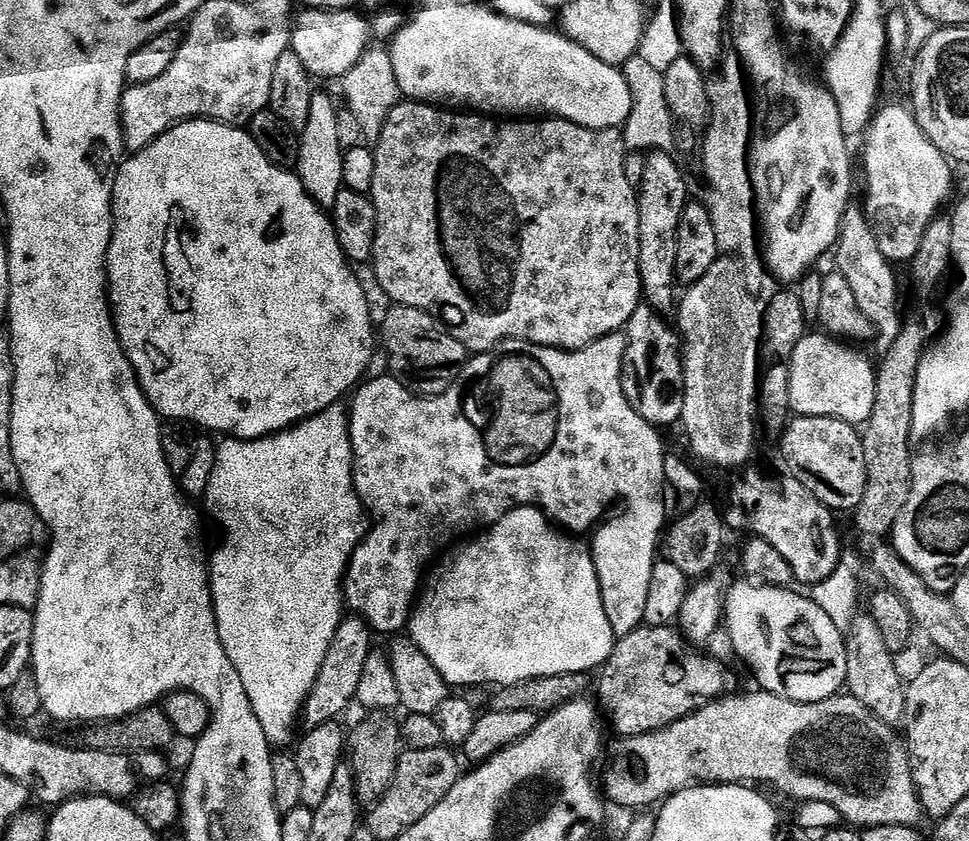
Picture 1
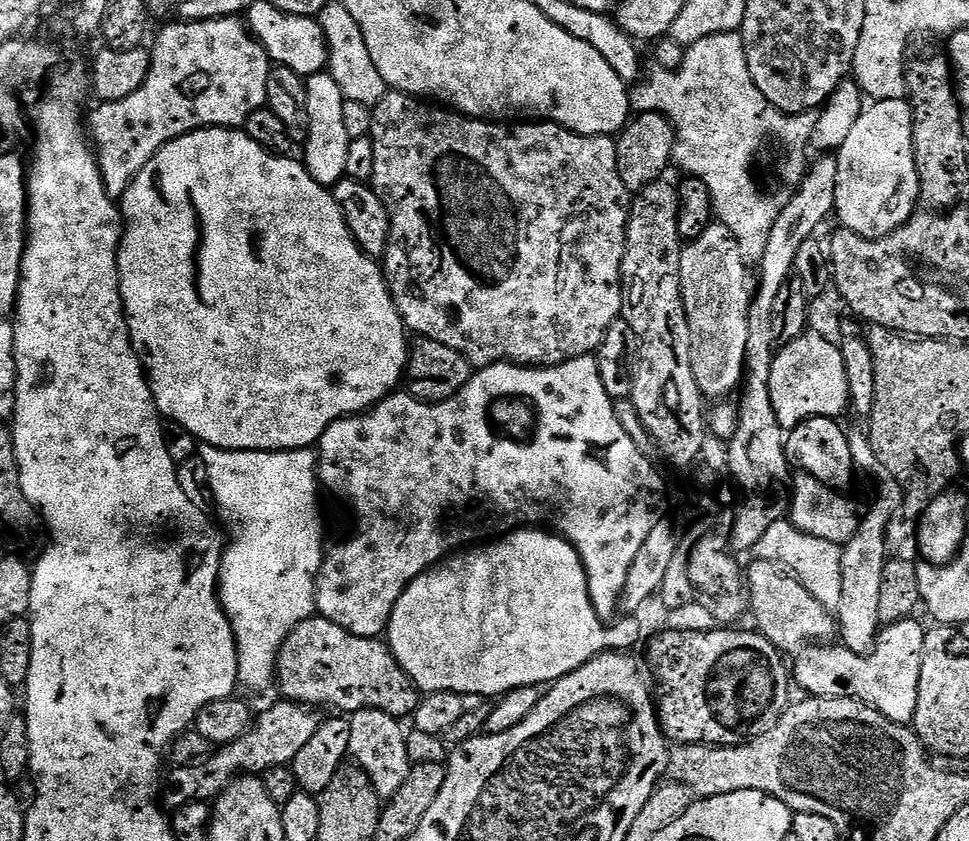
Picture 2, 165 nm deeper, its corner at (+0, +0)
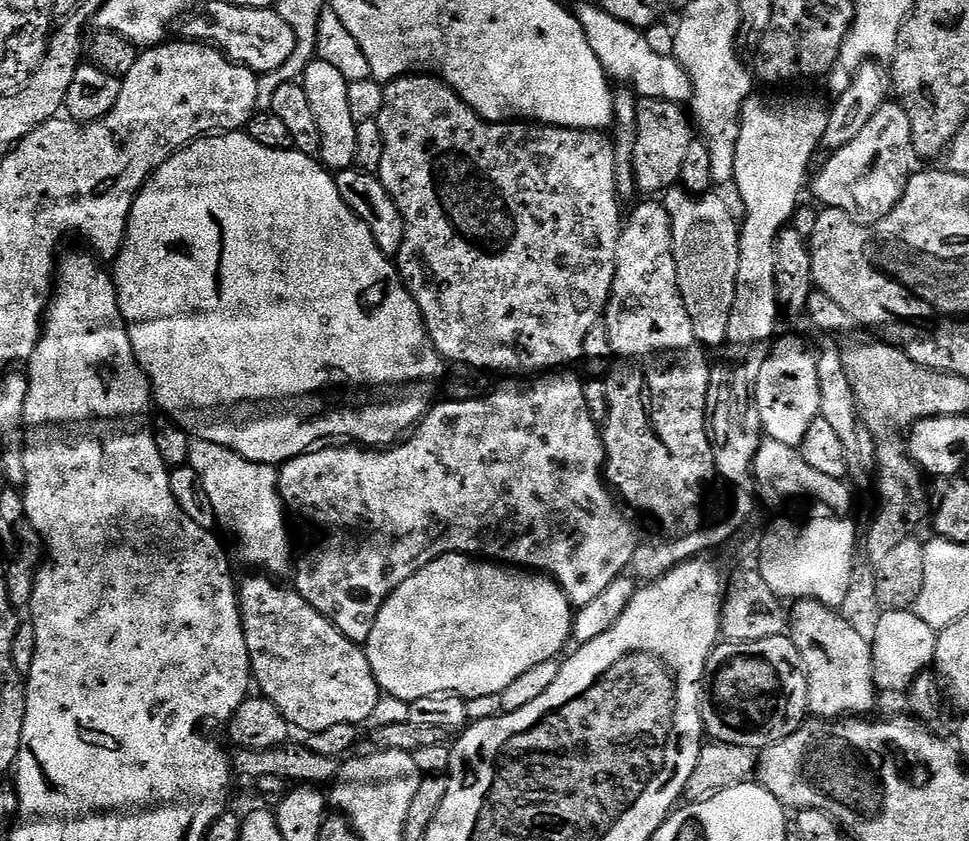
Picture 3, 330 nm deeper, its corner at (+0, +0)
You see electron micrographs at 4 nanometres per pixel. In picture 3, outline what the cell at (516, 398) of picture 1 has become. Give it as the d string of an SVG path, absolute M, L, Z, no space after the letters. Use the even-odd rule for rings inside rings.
M548 374L543 378L533 379L536 381L526 385L525 388L520 384L508 384L505 388L482 397L481 400L465 398L449 399L448 404L433 403L428 413L420 419L415 428L411 429L409 435L383 450L367 446L348 446L352 448L320 446L279 465L280 496L283 497L285 505L289 509L297 508L310 523L317 524L321 534L324 535L320 540L320 549L317 550L316 557L313 560L304 560L301 564L299 561L294 572L295 591L299 592L302 598L306 598L306 602L314 606L314 610L318 610L318 614L322 614L339 632L346 634L346 638L361 646L367 644L370 630L374 630L374 622L378 618L378 610L382 610L386 598L390 598L392 591L402 586L406 578L410 578L418 570L437 560L439 556L451 552L463 552L473 558L485 556L493 561L507 562L509 565L519 566L537 574L547 574L566 593L568 601L576 610L598 598L627 569L630 558L637 548L638 538L635 526L628 521L627 514L623 512L625 509L618 503L617 497L610 491L602 475L606 463L604 438L601 429L594 419L590 418L590 410L587 409L584 397L585 381L576 376L560 375L564 374Z

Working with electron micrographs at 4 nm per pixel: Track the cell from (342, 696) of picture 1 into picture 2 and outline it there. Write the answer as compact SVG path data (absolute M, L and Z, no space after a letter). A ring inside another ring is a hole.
M278 700L274 706L255 717L252 728L242 737L221 745L203 761L173 767L169 776L167 773L167 785L169 782L178 794L179 803L187 803L189 800L213 801L239 774L261 775L274 765L289 765L306 743L310 742L320 721L319 715L311 707Z

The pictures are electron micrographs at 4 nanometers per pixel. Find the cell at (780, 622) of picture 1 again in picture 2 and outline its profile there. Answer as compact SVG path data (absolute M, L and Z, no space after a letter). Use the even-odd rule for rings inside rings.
M909 618L885 624L868 655L852 653L832 642L812 642L801 647L794 664L794 680L812 698L861 700L896 724L911 725L918 706L918 678L922 678L925 625Z

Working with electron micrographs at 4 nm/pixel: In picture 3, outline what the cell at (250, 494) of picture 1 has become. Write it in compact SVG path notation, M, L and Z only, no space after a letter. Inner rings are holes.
M193 439L190 446L187 467L200 475L206 498L210 498L210 506L217 517L229 516L229 526L244 543L245 562L276 578L284 578L280 576L288 571L289 575L294 568L292 540L288 537L288 520L284 517L286 505L280 496L277 469L270 464L255 464L229 448L197 439Z

